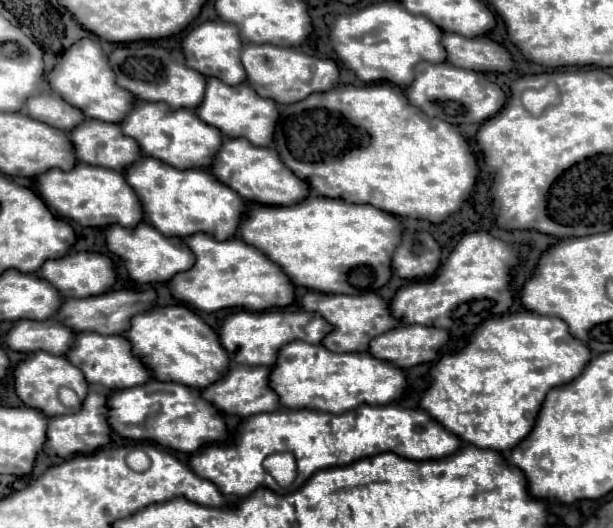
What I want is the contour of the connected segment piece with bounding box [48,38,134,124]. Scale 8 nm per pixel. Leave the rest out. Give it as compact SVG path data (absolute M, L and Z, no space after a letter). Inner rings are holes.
M82 38L76 44L72 44L66 50L66 54L62 54L54 70L48 74L48 82L58 96L62 96L72 106L78 106L88 118L120 124L134 106L134 94L122 90L116 84L116 74L110 68L108 58L102 52L100 42L96 38Z

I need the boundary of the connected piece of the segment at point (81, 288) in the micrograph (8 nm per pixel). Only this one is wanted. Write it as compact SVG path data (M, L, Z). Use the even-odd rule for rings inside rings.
M76 252L76 254L66 254L66 258L46 262L40 270L40 276L46 278L50 284L54 284L62 294L62 298L86 298L108 292L116 282L116 268L114 262L104 254Z

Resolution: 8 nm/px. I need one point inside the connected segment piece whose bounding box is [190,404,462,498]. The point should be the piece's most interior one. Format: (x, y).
(319, 440)

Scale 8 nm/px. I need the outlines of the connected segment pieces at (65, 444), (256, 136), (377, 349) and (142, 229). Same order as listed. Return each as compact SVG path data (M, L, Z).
M90 392L78 412L56 416L50 420L46 452L62 458L70 458L74 454L92 454L94 450L106 446L110 440L112 428L108 424L108 396L102 392Z
M208 78L206 86L206 98L202 106L196 108L198 116L210 124L218 126L222 134L228 138L248 138L256 146L270 146L274 142L274 130L276 130L276 120L278 120L278 106L270 98L262 98L256 94L256 90L250 84L242 86L228 86L218 78Z
M402 324L398 330L388 330L370 342L370 354L378 354L378 358L390 358L390 362L398 362L402 368L412 368L424 362L432 362L438 350L450 342L450 334L444 328L436 326L420 326L420 324Z
M148 222L138 224L134 230L126 230L122 226L108 226L106 228L106 244L112 254L116 254L124 260L128 274L140 284L168 282L174 274L178 274L182 270L190 270L190 266L194 266L194 254L186 246L184 238L164 236Z

